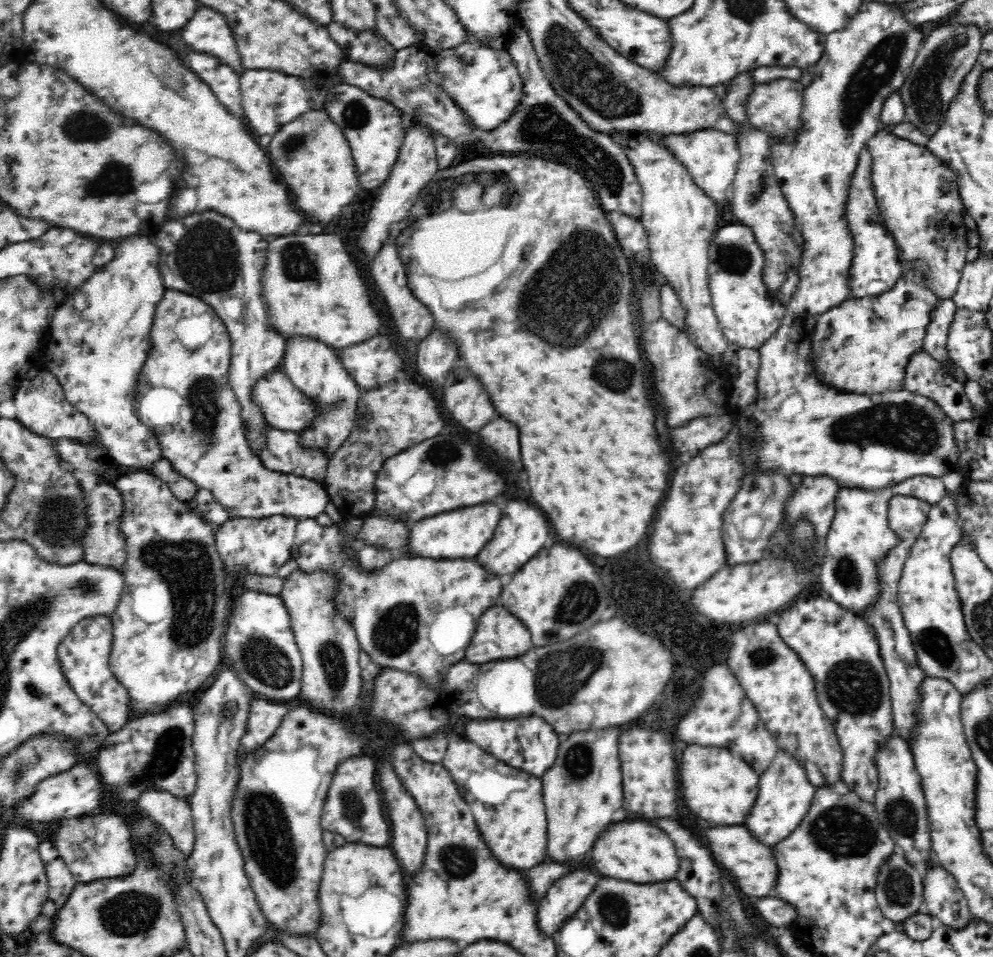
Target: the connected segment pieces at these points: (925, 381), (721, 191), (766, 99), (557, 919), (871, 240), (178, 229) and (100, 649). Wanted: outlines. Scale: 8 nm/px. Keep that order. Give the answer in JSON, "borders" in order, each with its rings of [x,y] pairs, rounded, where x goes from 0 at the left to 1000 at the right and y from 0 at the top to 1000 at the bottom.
{"borders":[[[[931,366],[916,376],[910,405],[944,418],[962,442],[980,440],[980,424],[972,403],[960,397]]],[[[711,134],[687,141],[673,140],[669,142],[669,147],[685,164],[685,168],[689,170],[701,192],[707,196],[713,207],[716,207],[721,213],[735,211],[735,199],[746,164],[738,139]]],[[[796,83],[778,84],[773,88],[763,88],[758,91],[750,111],[755,129],[768,136],[776,146],[792,148],[803,145],[811,134],[811,125],[808,124],[811,91],[806,84]]],[[[578,909],[559,920],[542,949],[542,967],[546,974],[558,977],[602,926],[604,913],[596,909]]],[[[874,157],[869,158],[860,178],[855,212],[852,213],[852,226],[855,227],[856,241],[860,248],[860,270],[856,278],[856,302],[858,302],[857,309],[860,310],[882,309],[892,305],[902,297],[911,280],[903,251],[898,241],[892,237],[880,202],[878,171],[878,162]]],[[[205,218],[182,227],[171,224],[153,248],[163,258],[161,281],[167,301],[207,315],[230,344],[233,353],[231,401],[242,423],[245,450],[252,470],[262,478],[268,468],[268,454],[274,446],[256,414],[257,406],[268,392],[283,387],[287,365],[287,351],[272,334],[264,296],[271,253],[262,243],[240,236],[232,227]]],[[[110,643],[87,645],[74,654],[70,664],[57,676],[58,688],[66,710],[85,736],[91,738],[106,753],[112,765],[122,762],[132,750],[129,746],[130,725],[123,712],[111,698],[114,676],[114,652]]]]}

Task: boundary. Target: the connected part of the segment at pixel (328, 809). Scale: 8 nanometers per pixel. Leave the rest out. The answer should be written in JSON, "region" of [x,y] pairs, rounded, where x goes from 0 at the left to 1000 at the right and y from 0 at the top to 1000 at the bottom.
{"region":[[[367,789],[344,796],[334,813],[324,853],[324,865],[344,871],[350,880],[367,880],[375,885],[393,885],[394,869],[383,844],[381,796]]]}

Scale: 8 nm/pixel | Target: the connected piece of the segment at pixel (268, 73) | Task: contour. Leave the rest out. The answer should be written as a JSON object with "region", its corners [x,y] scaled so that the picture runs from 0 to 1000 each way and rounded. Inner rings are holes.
{"region":[[[247,71],[241,80],[246,115],[244,121],[247,127],[258,134],[256,140],[268,140],[271,145],[283,132],[298,125],[308,116],[326,114],[329,93],[322,92],[319,96],[307,80],[268,71]]]}

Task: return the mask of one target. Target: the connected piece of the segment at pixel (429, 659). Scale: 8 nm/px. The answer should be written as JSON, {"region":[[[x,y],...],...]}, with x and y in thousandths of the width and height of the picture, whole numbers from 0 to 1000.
{"region":[[[305,541],[299,542],[297,557],[293,583],[300,588],[302,595],[332,595],[343,603],[343,619],[340,619],[339,629],[343,638],[355,648],[364,679],[371,681],[381,696],[389,695],[411,702],[421,702],[429,714],[441,715],[441,710],[444,710],[442,703],[457,690],[468,685],[481,647],[493,633],[499,631],[506,621],[506,606],[493,596],[489,596],[479,583],[437,585],[437,582],[407,581],[397,583],[385,596],[370,600],[362,589],[352,588],[343,577],[343,556],[339,550],[325,551],[317,541]]]}

